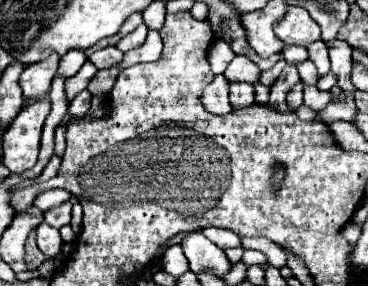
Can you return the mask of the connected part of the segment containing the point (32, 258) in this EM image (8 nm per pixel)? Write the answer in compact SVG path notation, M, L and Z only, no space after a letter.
M32 230L30 236L28 236L28 242L26 242L26 262L28 262L28 268L36 270L44 260L46 260L46 256L36 246L36 230Z

